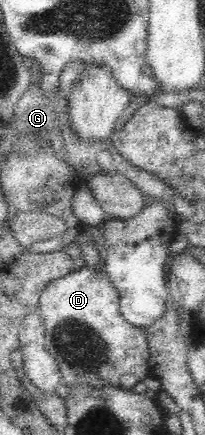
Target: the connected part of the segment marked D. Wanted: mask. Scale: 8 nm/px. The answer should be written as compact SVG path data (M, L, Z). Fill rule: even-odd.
M83 266L73 270L59 279L48 281L42 291L38 311L42 315L44 327L45 349L58 363L58 370L62 375L62 384L92 385L103 387L107 383L120 386L125 391L149 376L149 346L144 330L131 325L120 312L120 295L116 285L106 271L100 266Z

